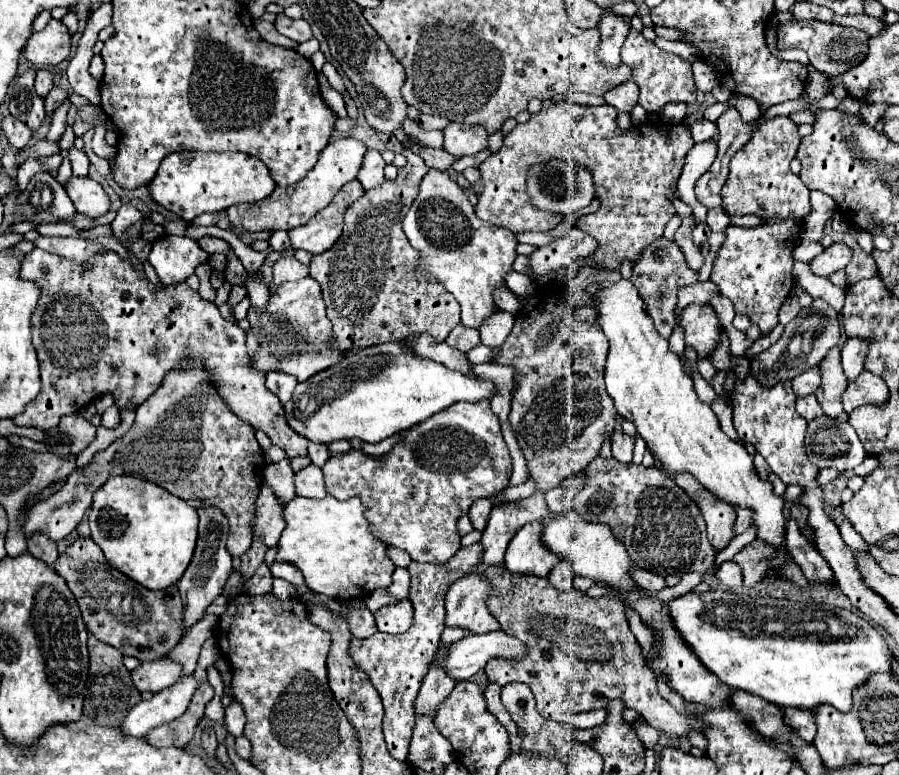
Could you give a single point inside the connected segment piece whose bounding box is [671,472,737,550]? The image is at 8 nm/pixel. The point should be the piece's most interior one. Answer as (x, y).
(719, 516)

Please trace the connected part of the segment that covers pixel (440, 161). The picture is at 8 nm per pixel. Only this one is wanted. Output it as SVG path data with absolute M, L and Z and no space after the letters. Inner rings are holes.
M411 146L413 152L417 152L419 156L423 156L425 164L429 168L435 168L435 170L447 170L451 168L459 158L457 156L451 156L447 150L435 150L435 148L427 148L427 146Z

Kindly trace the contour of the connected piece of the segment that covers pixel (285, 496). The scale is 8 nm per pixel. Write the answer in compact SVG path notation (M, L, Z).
M285 456L281 462L271 464L265 468L265 480L271 484L275 494L279 496L281 502L289 502L291 498L297 496L295 492L295 472L291 468L291 458Z

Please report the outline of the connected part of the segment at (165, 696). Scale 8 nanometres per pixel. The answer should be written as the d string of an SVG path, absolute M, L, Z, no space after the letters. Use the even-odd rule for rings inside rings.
M193 674L179 678L173 686L167 686L161 692L153 694L151 700L141 700L135 704L135 708L131 708L127 714L127 720L123 720L121 728L125 734L145 736L149 730L173 722L187 710L197 688L199 680Z

